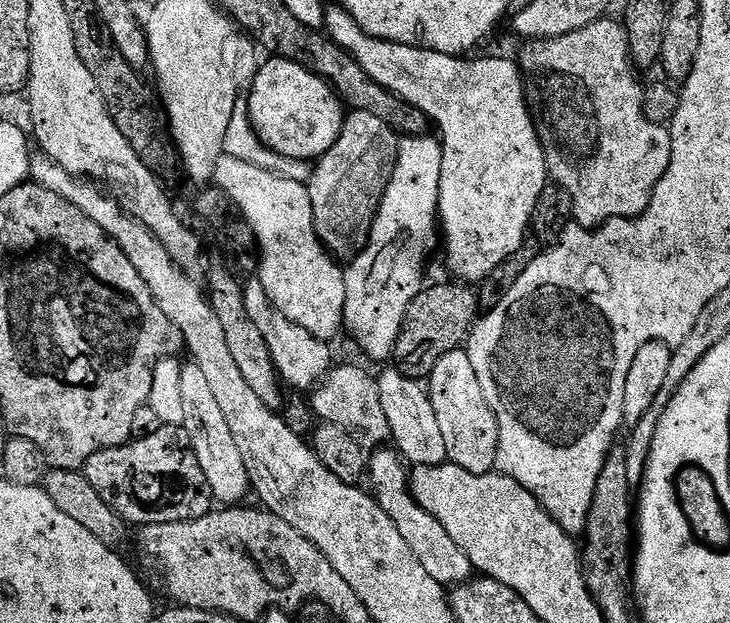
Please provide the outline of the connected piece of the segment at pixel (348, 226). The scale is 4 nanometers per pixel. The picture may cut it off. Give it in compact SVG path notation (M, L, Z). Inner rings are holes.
M352 110L344 117L338 142L334 142L334 146L330 146L330 150L326 150L326 154L315 161L306 181L310 206L314 210L314 226L318 238L324 243L324 249L331 252L337 261L351 262L367 246L372 223L386 194L386 186L390 186L390 178L394 174L398 150L401 147L401 137L389 124L382 122L382 118L374 118L374 114Z

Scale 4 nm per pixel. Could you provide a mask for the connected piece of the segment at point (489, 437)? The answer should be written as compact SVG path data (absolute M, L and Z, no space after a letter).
M459 347L444 355L426 378L426 387L434 406L434 418L438 418L438 427L442 429L442 438L446 441L447 463L470 474L489 475L496 466L500 427L490 402L486 402L482 382L478 382L478 374L467 351Z

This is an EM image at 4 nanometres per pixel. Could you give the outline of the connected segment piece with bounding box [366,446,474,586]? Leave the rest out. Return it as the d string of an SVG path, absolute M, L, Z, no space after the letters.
M388 446L373 451L366 464L366 476L369 481L372 479L370 492L376 504L382 506L386 514L390 514L390 518L398 526L398 532L402 534L402 538L406 538L406 546L410 546L410 550L414 550L414 558L422 562L426 574L445 586L469 583L473 579L474 569L466 550L462 550L462 546L458 546L458 542L454 542L454 538L446 534L446 526L442 526L442 522L438 522L434 514L426 514L426 510L416 504L410 487L410 468L399 451Z

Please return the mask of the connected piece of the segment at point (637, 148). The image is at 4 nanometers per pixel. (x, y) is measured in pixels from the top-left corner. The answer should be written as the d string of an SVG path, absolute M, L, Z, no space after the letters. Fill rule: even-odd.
M605 18L590 22L590 26L582 26L582 30L574 30L570 34L555 36L549 40L529 40L518 55L518 67L524 77L524 95L528 98L528 109L532 111L532 120L536 124L536 133L544 143L546 166L548 175L559 186L570 194L572 199L572 220L584 228L599 228L607 220L630 220L634 216L641 216L650 206L652 192L662 182L662 174L670 166L672 153L672 134L663 124L650 122L644 113L645 85L640 84L638 69L632 62L632 51L628 45L628 32L619 19Z

